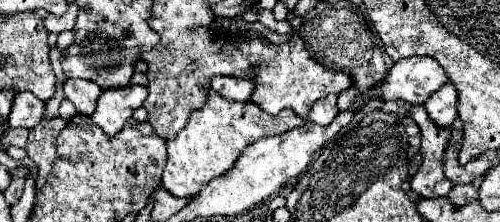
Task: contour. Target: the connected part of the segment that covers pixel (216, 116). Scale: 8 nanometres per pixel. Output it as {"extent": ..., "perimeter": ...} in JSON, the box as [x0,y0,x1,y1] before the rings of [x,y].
{"extent":[161,89,305,197],"perimeter":[[[211,89],[207,95],[207,103],[189,115],[187,125],[177,133],[175,139],[169,139],[165,143],[169,157],[161,185],[175,197],[191,197],[205,185],[205,181],[211,181],[213,177],[219,177],[227,169],[231,169],[231,165],[239,157],[239,151],[243,151],[247,145],[267,135],[285,133],[287,129],[299,127],[303,123],[305,119],[295,115],[291,109],[283,109],[273,117],[261,111],[251,101],[231,103]]]}

